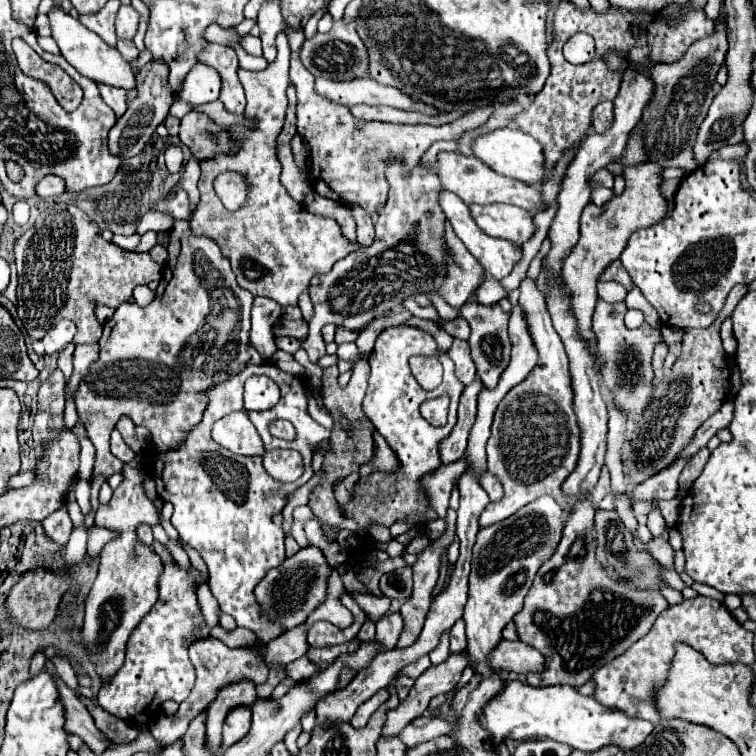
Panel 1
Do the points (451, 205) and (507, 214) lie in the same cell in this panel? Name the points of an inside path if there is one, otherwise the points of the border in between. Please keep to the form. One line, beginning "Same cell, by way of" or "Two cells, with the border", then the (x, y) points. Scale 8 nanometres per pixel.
Two cells, with the border (468, 206), (471, 218), (474, 219), (476, 225), (482, 231), (500, 239), (507, 239), (520, 247)

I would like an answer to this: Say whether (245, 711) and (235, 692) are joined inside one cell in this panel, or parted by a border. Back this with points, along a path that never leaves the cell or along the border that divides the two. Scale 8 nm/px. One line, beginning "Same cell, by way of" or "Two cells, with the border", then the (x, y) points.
Two cells, with the border (220, 749), (220, 746), (222, 744), (223, 724), (226, 720), (226, 715), (230, 712), (230, 709), (233, 709), (238, 705), (251, 706)

